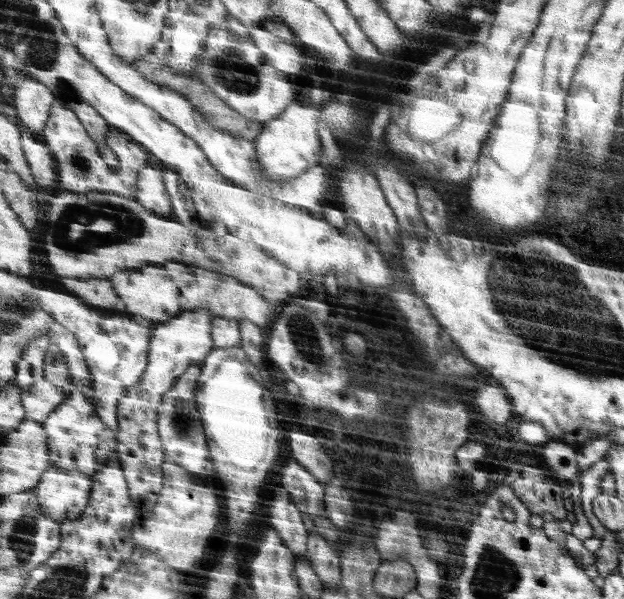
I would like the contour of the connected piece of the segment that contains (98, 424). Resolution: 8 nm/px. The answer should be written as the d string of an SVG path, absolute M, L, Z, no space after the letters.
M77 391L66 397L56 413L48 416L48 421L44 421L44 429L48 429L48 443L52 451L52 465L66 469L68 471L86 473L94 475L98 469L102 469L112 458L112 453L116 450L118 441L115 434L95 412L94 406L84 393Z

